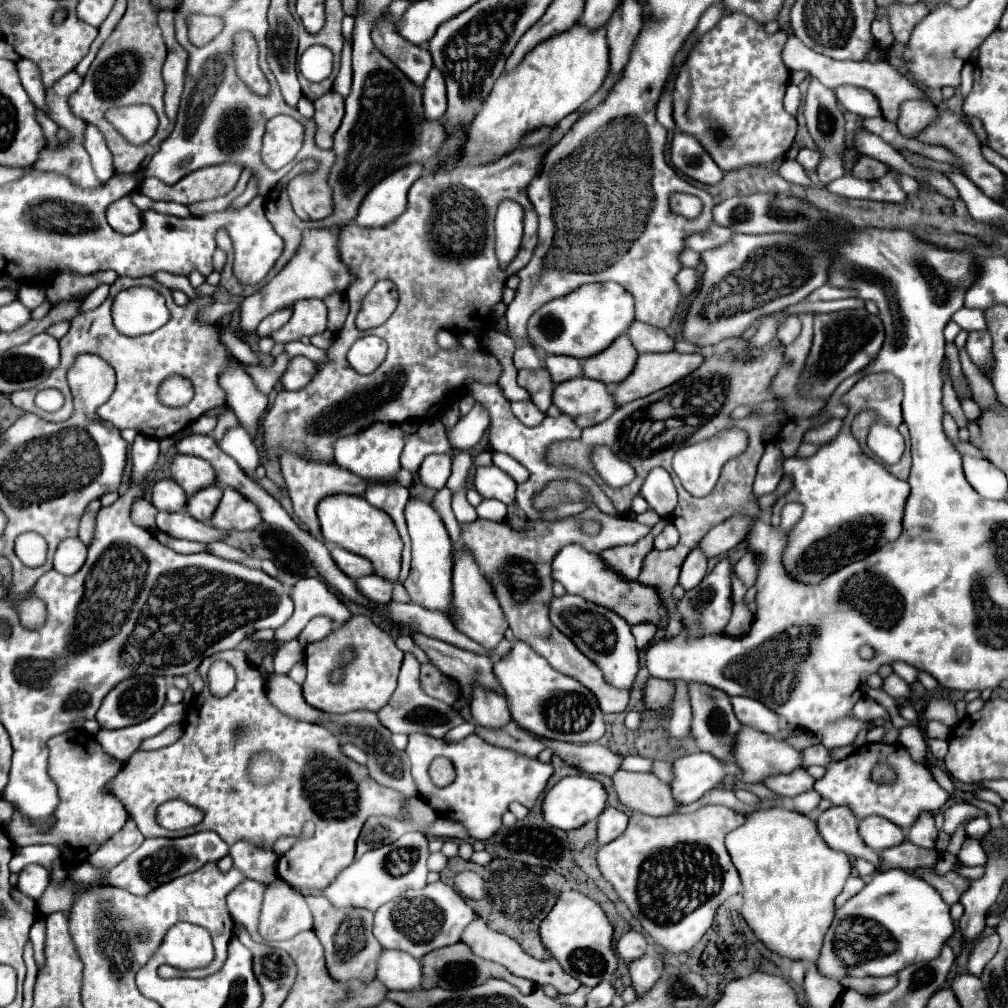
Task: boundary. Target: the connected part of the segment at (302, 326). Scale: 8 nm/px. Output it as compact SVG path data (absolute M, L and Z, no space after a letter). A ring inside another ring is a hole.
M309 298L297 300L291 320L279 328L277 342L293 342L301 340L303 336L315 336L327 330L327 308L323 300Z

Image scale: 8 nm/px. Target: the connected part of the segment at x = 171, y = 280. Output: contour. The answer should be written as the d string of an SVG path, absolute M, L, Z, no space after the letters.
M161 271L155 273L153 278L171 290L183 291L191 300L198 298L196 289L191 286L186 276L177 276Z

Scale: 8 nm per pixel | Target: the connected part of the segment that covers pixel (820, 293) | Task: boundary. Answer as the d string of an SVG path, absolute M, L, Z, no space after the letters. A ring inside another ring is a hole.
M829 284L817 288L815 292L811 292L807 296L809 302L817 302L817 300L839 300L839 298L853 298L855 292L853 290L841 290L841 288L833 288Z

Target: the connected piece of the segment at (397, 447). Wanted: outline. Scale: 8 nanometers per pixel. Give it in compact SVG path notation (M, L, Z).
M385 422L371 424L371 426L363 428L363 432L343 436L333 444L335 462L341 468L351 470L353 474L357 474L359 478L363 478L369 484L365 490L365 500L369 504L373 504L375 508L387 512L399 530L399 536L405 544L403 546L403 568L401 568L401 576L399 576L401 584L407 580L409 564L411 564L411 542L409 542L409 534L407 534L407 526L405 526L405 518L403 518L403 508L405 508L405 502L409 498L409 492L407 492L407 488L403 488L395 480L395 476L399 474L399 468L401 468L399 456L401 456L403 446L405 446L405 436L403 436L401 428L397 424L385 424Z

